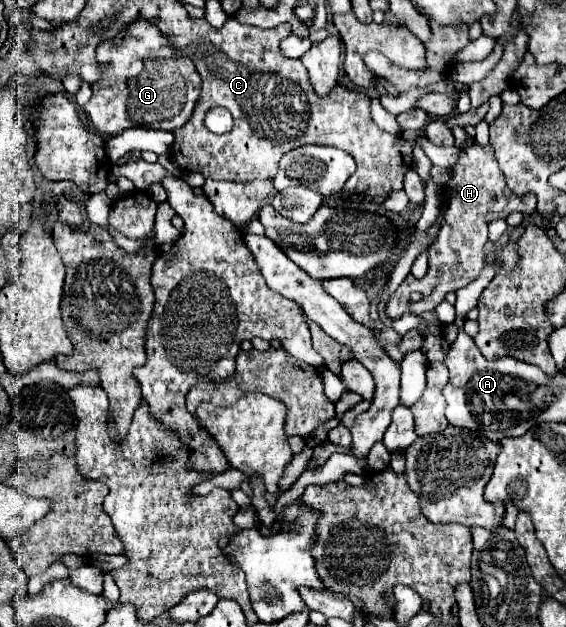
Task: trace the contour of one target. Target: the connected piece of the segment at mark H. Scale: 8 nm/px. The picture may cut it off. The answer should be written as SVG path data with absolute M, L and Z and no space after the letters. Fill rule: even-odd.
M472 145L468 149L460 151L460 159L456 167L452 169L450 183L442 189L442 203L444 203L444 221L438 231L436 241L432 243L428 255L430 255L430 269L422 279L416 279L408 275L402 285L396 289L396 293L386 303L386 317L396 321L406 311L412 311L416 315L434 311L446 297L448 291L456 291L460 287L466 287L470 281L474 281L482 267L480 267L480 251L484 251L488 241L488 223L492 219L506 219L512 211L522 211L526 215L534 213L536 199L532 195L524 195L522 203L508 203L510 191L506 189L504 175L498 171L496 159L492 159L492 147L480 147ZM410 293L422 293L422 301L412 303L410 307Z

